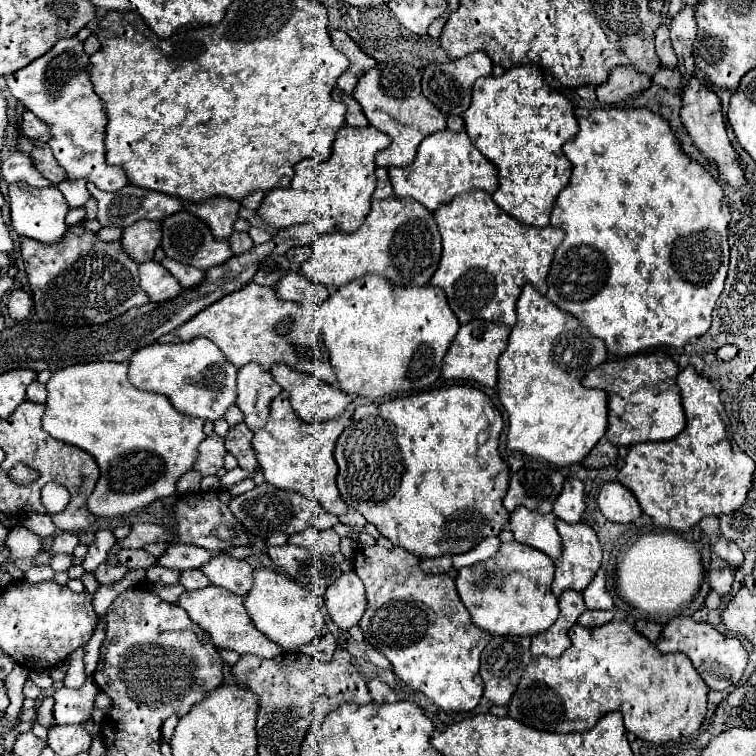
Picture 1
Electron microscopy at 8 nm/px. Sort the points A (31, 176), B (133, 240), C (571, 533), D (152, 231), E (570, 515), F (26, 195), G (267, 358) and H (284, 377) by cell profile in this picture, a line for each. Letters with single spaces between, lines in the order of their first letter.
A
B D
C
E
F
G
H

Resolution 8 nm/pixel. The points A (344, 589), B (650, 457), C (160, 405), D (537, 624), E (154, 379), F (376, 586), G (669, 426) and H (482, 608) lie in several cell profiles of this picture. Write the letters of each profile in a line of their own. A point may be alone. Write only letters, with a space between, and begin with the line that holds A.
A
B
C
D H
E
F
G

